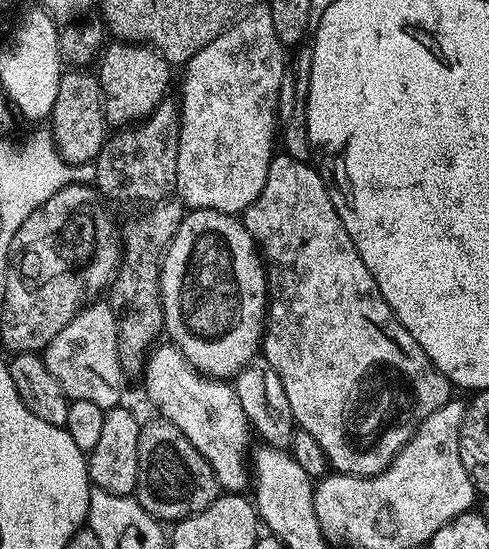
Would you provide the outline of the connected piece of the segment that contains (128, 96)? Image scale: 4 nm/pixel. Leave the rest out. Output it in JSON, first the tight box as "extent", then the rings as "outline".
{"extent":[97,42,173,126],"outline":[[[143,42],[114,43],[108,43],[102,49],[97,60],[97,75],[103,90],[103,105],[107,110],[108,121],[112,125],[123,126],[150,116],[164,103],[166,96],[163,95],[171,84],[173,68],[158,48],[150,47]]]}

